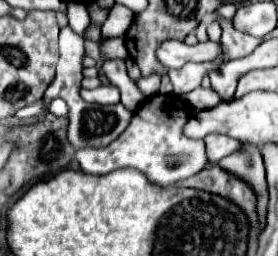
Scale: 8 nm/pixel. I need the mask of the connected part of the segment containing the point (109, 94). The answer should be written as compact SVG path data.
M104 83L94 89L81 89L81 99L87 103L115 105L120 102L119 90L111 83Z

